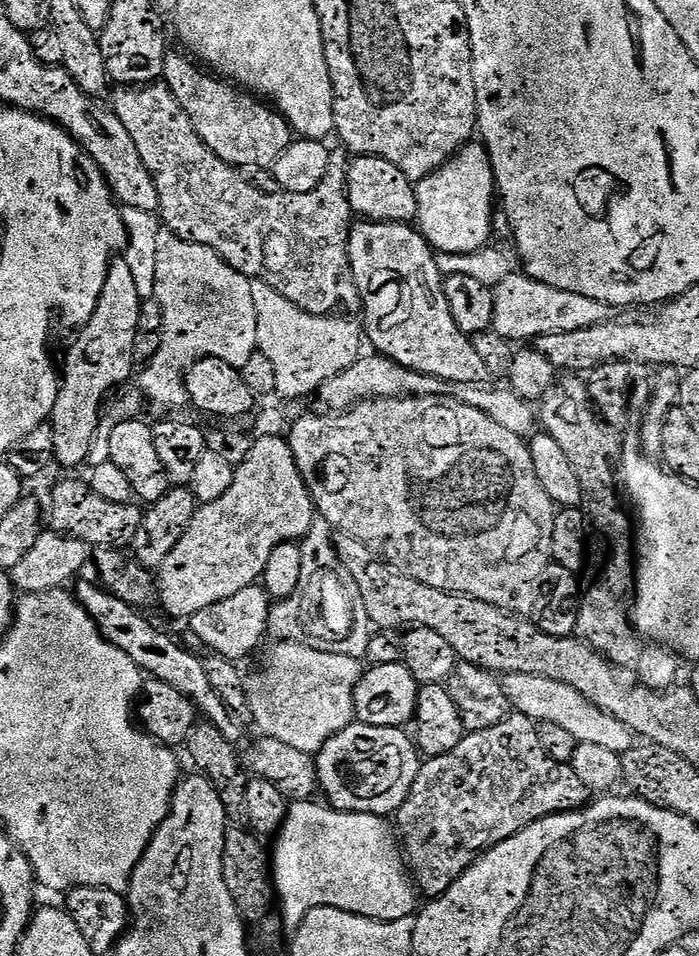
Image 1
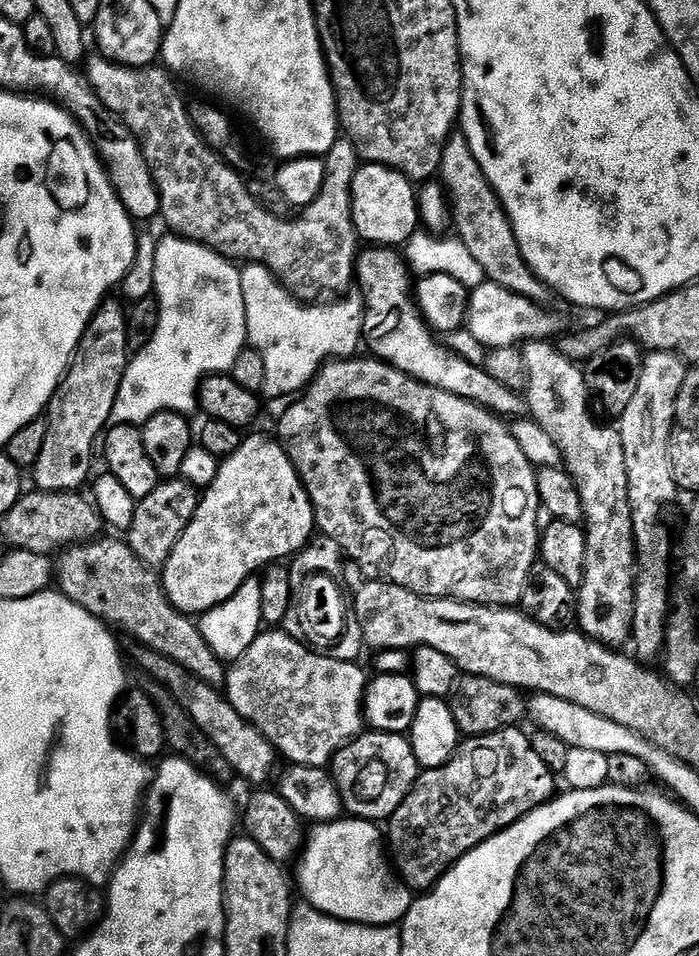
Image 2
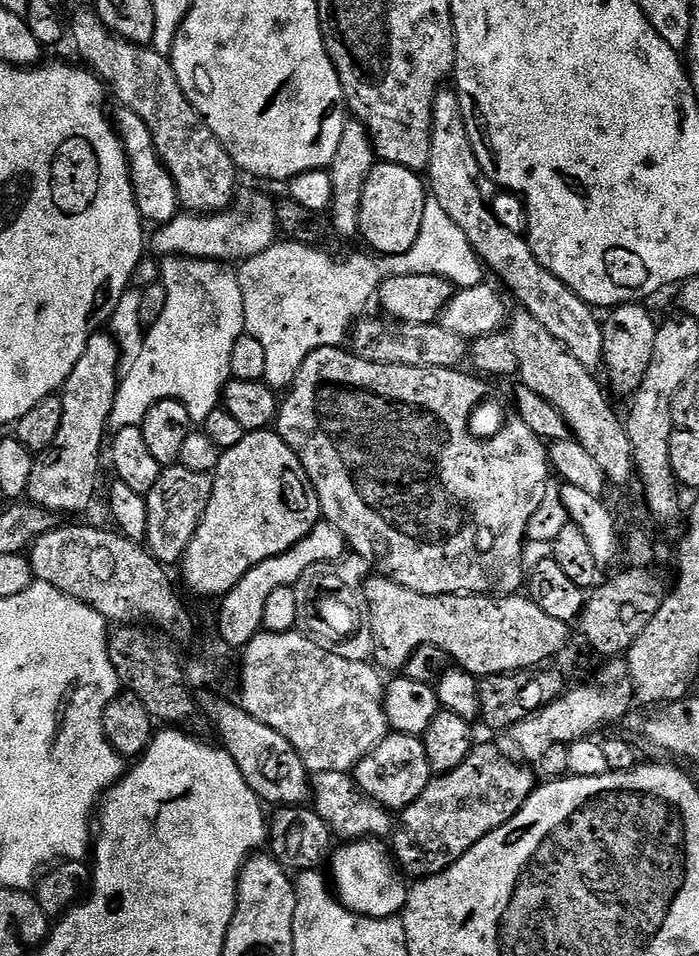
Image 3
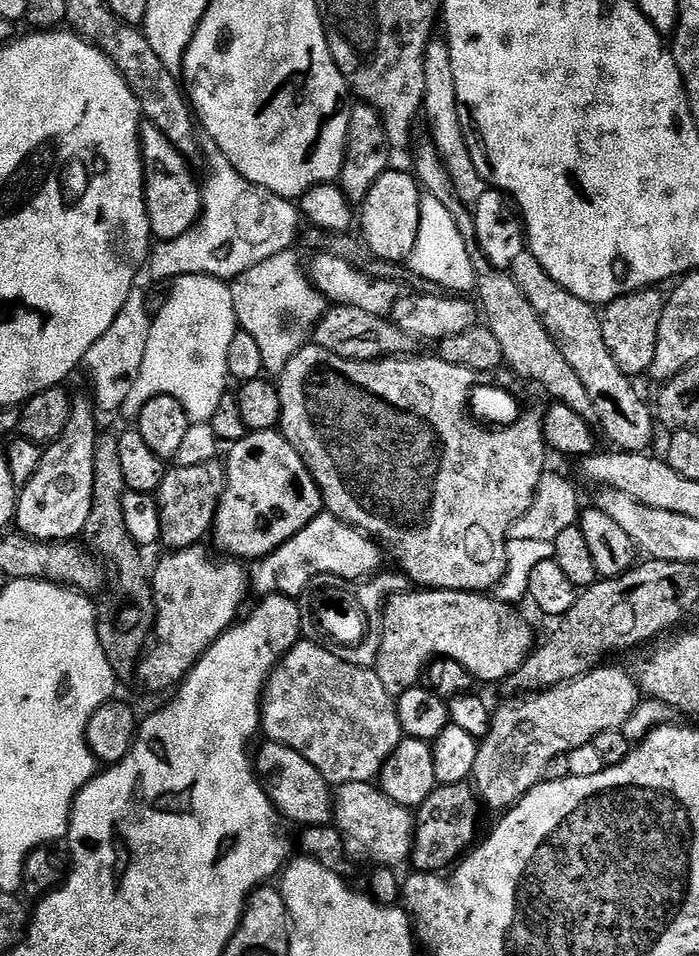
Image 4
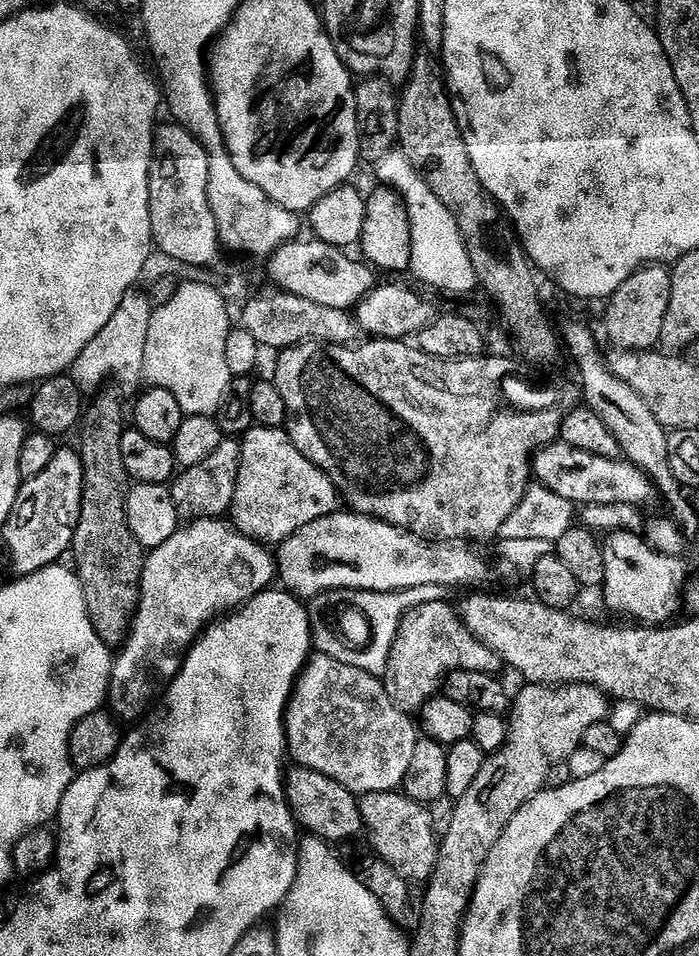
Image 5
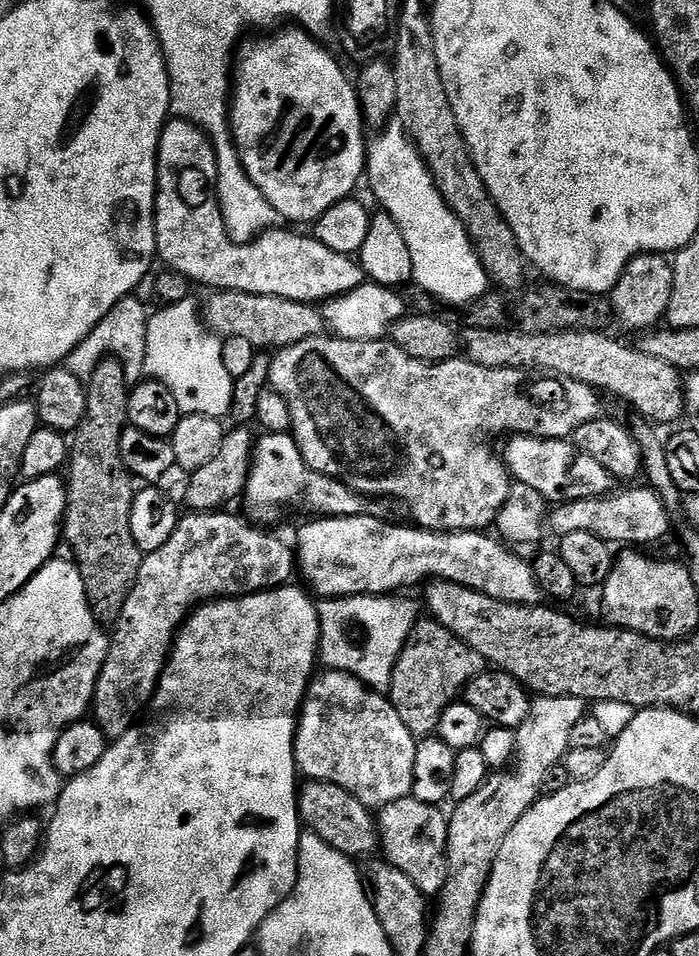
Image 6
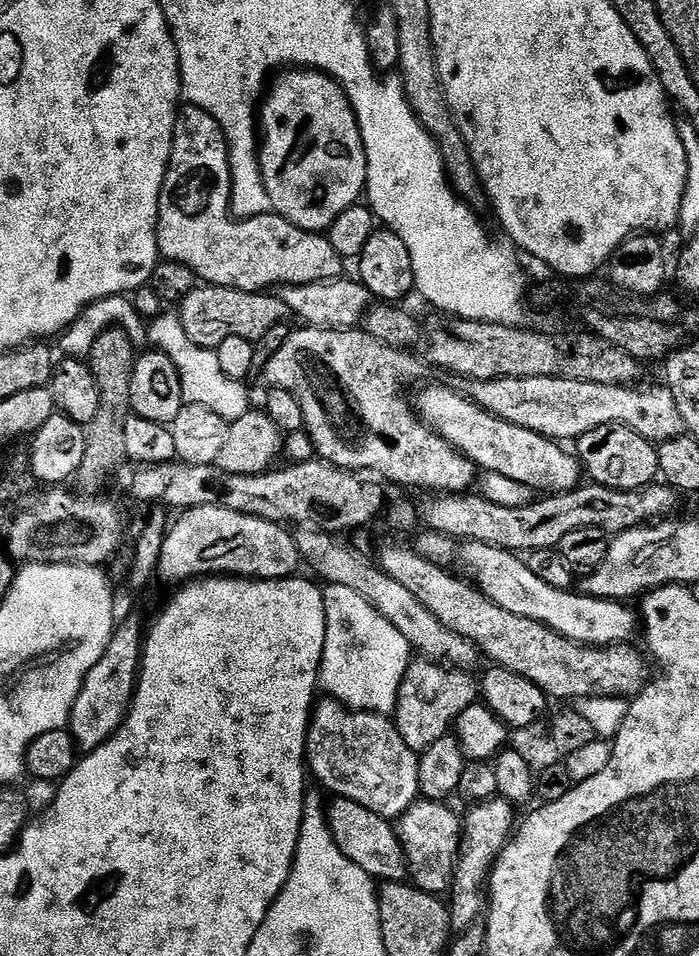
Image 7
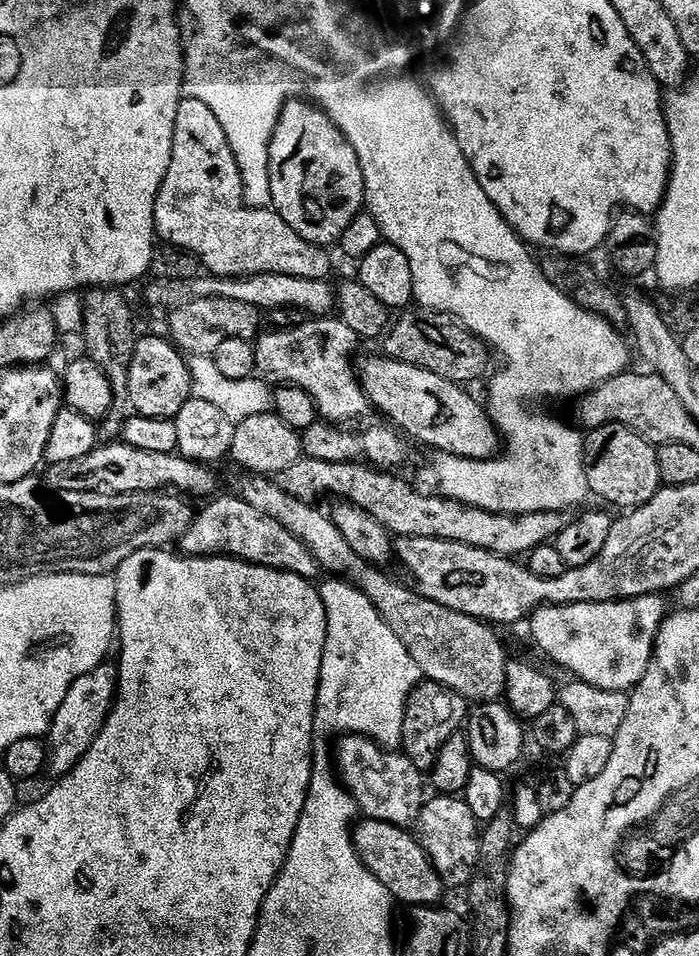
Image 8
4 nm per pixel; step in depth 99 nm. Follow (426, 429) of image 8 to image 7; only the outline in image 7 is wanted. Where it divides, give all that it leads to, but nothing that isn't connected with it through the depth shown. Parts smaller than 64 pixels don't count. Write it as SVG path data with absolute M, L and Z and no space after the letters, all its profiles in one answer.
M432 384L429 386L429 388L421 387L419 391L420 393L417 394L416 400L414 396L414 411L417 416L420 417L420 421L430 429L432 432L436 432L439 434L440 437L442 437L447 444L450 446L454 446L461 454L470 461L470 463L475 464L477 469L483 470L485 473L494 475L494 476L501 476L502 478L510 478L514 482L518 482L519 484L525 484L528 488L539 490L542 494L555 494L558 492L569 492L570 490L574 490L575 488L579 488L582 483L582 465L577 459L575 455L571 451L568 452L566 449L567 447L561 446L557 441L546 437L546 436L539 436L538 434L534 434L534 430L526 430L522 426L514 426L510 422L506 422L502 418L498 418L493 412L488 412L483 408L482 406L478 406L475 402L472 400L469 400L467 395L463 391L460 392L454 392L452 389L447 388L444 384Z

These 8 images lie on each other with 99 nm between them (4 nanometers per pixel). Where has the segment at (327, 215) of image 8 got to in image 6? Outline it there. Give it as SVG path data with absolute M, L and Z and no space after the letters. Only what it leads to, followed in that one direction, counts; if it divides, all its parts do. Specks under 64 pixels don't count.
M284 26L271 34L260 34L257 40L241 43L238 48L238 55L234 60L234 79L230 84L230 123L232 125L232 138L236 141L236 149L240 151L244 169L246 170L250 182L262 190L266 202L278 210L278 214L285 221L297 220L298 223L304 224L314 222L330 206L334 206L339 200L349 199L356 188L356 183L362 180L366 172L366 125L364 116L360 113L360 98L356 95L355 83L344 73L344 68L320 45L321 41L310 33L305 32L299 26Z

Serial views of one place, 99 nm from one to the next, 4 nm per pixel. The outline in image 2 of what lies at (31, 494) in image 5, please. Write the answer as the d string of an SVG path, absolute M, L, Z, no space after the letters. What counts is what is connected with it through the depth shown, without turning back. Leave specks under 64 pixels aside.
M109 298L100 305L89 322L76 359L72 361L72 367L64 375L60 390L54 397L56 417L51 417L46 446L34 466L35 487L39 491L74 492L85 487L83 484L92 472L92 459L98 456L98 441L108 428L110 410L114 410L129 359L128 312L116 298Z

